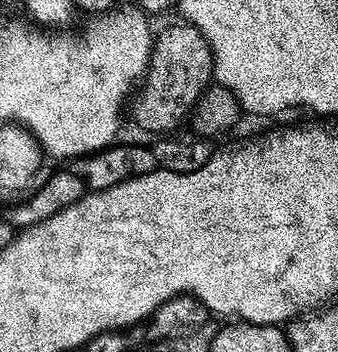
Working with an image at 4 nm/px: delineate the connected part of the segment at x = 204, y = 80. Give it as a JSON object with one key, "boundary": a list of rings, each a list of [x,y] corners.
{"boundary":[[[180,23],[171,25],[166,32],[156,33],[153,53],[149,59],[149,67],[145,69],[143,83],[132,93],[127,104],[128,115],[133,115],[134,122],[145,132],[176,133],[177,127],[190,119],[202,92],[214,79],[213,51],[207,38],[195,25]]]}

